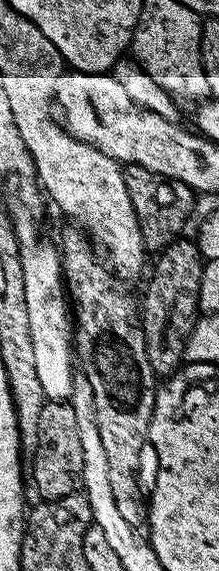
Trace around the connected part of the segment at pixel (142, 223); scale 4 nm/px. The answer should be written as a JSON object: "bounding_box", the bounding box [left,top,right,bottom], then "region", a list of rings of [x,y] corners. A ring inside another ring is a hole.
{"bounding_box":[123,165,196,251],"region":[[[135,165],[123,166],[125,188],[129,192],[129,200],[133,204],[133,212],[137,216],[137,224],[141,228],[143,245],[148,251],[163,251],[170,242],[184,233],[187,221],[195,210],[196,191],[190,190],[181,180],[173,180],[157,175],[148,168]]]}

